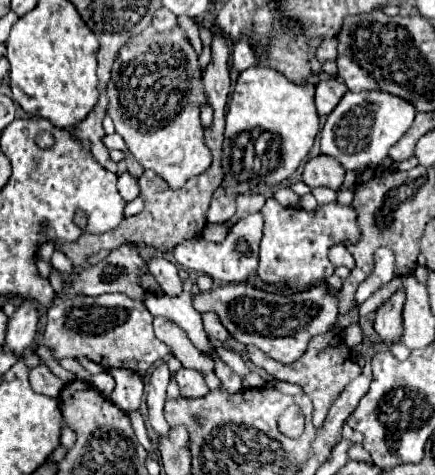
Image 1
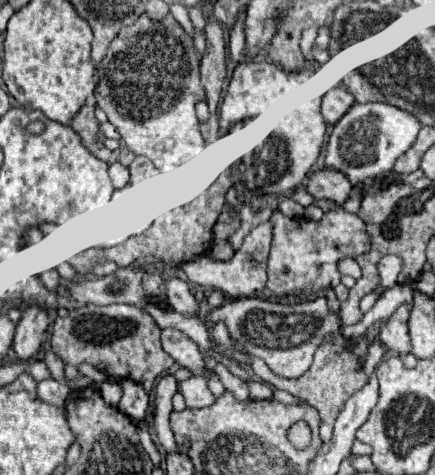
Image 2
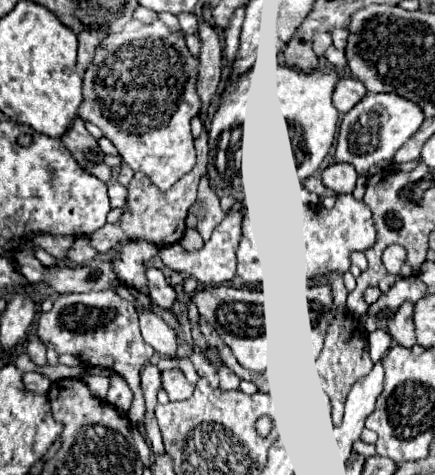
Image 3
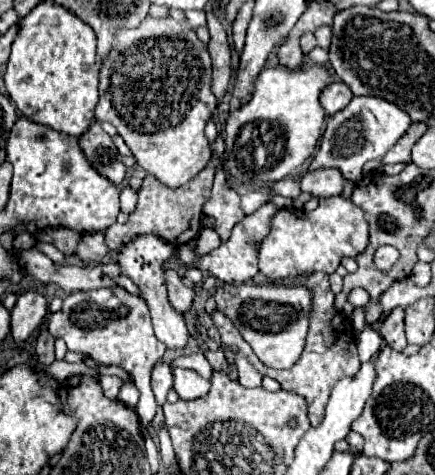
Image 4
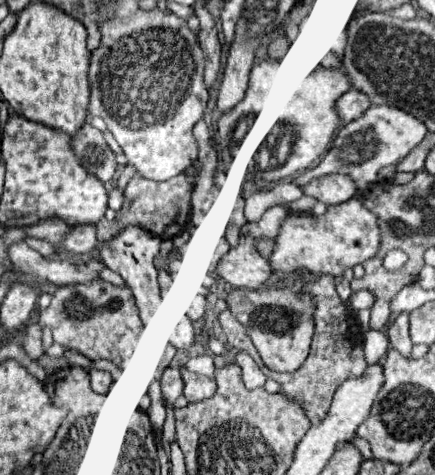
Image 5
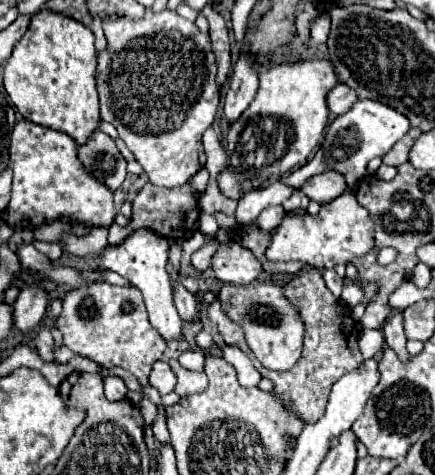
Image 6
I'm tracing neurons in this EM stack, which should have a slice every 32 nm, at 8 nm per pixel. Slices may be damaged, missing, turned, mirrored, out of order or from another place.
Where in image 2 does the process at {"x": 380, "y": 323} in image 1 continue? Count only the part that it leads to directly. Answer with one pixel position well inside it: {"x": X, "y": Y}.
{"x": 394, "y": 333}

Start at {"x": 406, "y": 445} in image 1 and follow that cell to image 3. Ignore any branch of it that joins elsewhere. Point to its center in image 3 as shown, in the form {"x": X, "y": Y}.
{"x": 422, "y": 394}

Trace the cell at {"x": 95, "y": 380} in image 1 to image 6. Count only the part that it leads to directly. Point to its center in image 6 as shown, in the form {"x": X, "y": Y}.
{"x": 114, "y": 387}

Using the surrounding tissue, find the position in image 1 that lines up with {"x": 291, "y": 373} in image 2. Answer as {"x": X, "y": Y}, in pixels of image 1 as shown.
{"x": 283, "y": 360}

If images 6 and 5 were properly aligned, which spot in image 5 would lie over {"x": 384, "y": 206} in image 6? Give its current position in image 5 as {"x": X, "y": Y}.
{"x": 395, "y": 211}

